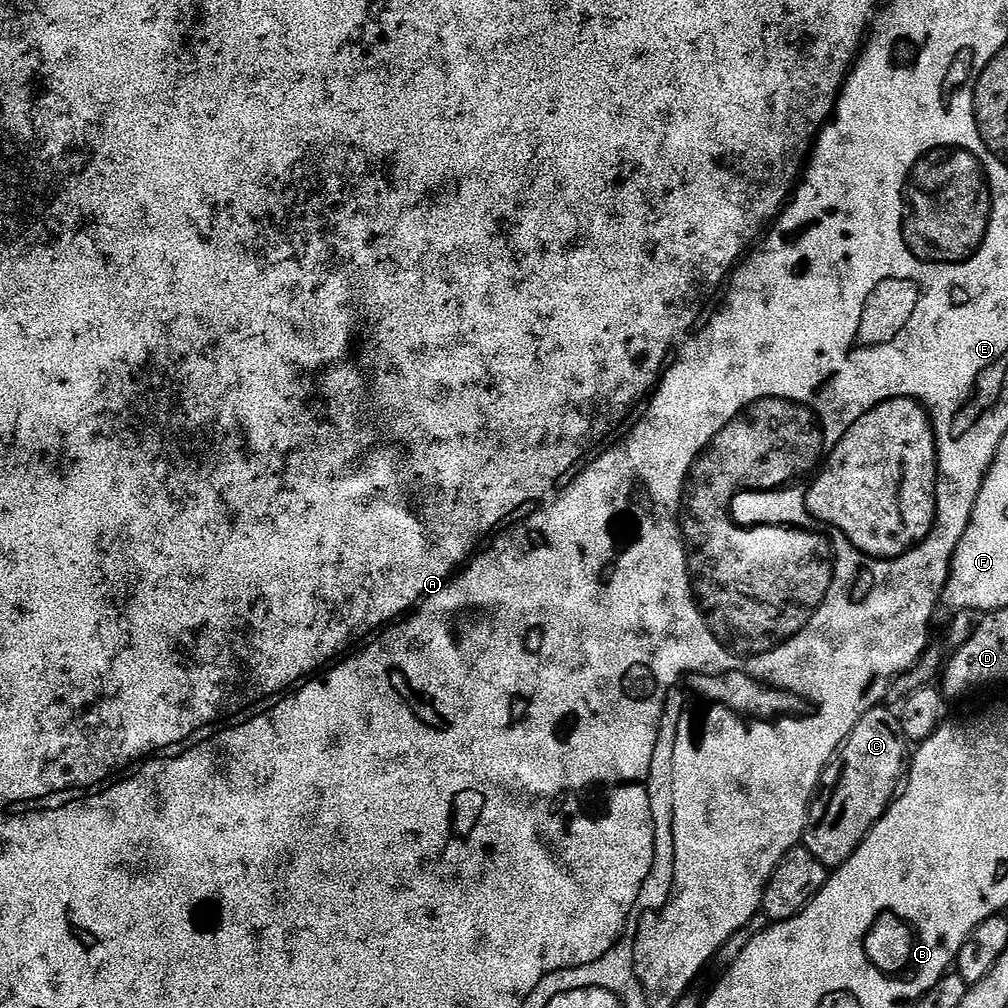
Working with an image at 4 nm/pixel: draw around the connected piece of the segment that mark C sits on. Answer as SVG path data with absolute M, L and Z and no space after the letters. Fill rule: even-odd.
M884 707L869 710L854 730L850 730L840 751L829 762L812 798L802 844L829 870L839 868L855 854L869 830L884 817L884 811L897 795L898 785L905 779L910 748L899 715Z

